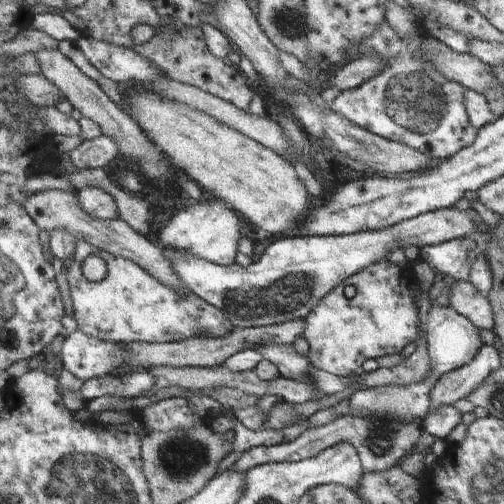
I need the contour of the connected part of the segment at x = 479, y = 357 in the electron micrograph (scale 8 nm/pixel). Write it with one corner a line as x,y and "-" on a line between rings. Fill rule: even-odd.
483,345
468,364
438,377
430,393
430,410
427,413
470,395
499,366
496,350
491,345

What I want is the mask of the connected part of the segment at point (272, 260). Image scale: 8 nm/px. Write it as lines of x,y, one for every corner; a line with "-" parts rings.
453,206
437,211
428,211
377,231
358,231
342,236
283,236
281,240
275,240
273,244
269,243
265,251
245,267
235,264
215,265
177,248
163,247
161,250
170,261
172,268
176,269
177,277
184,281
185,287
193,295
200,297
214,308
220,309
234,328
245,329
246,327
265,327
294,319
305,319
305,316
308,316
309,312
315,308
317,302
337,284
371,264
387,260
389,252
403,251
407,246
421,249
426,245
469,238
469,235
474,231
475,228
473,228
466,212
458,211

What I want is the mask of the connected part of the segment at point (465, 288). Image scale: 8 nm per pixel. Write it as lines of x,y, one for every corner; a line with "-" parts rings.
454,281
448,293
448,307
479,329
493,327
488,301
468,281

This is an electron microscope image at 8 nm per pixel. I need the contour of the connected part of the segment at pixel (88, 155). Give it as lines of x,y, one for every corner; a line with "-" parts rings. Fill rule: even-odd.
102,135
97,139
83,141
69,154
75,168
83,171
97,168
108,170
107,166
111,166
119,158
119,152
117,142

